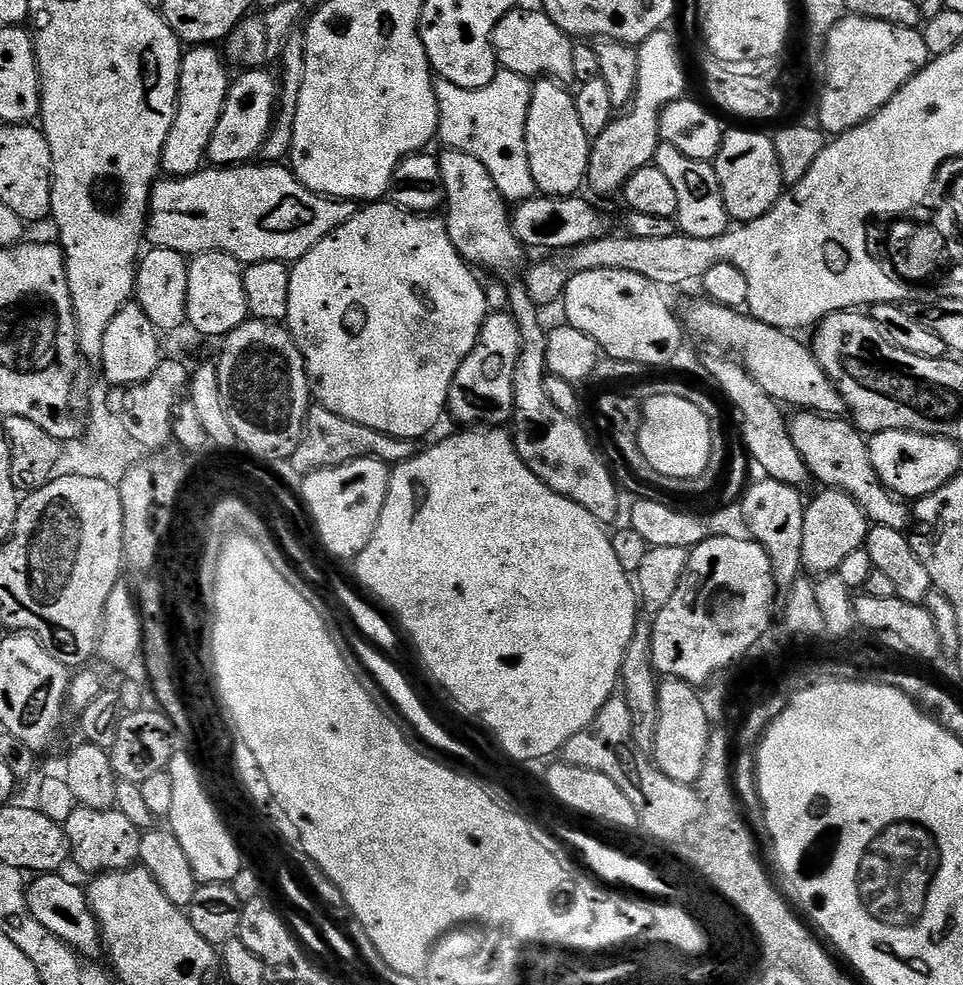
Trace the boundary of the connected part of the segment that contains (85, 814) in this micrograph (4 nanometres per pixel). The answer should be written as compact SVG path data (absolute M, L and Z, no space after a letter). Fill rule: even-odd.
M77 806L62 827L68 835L71 863L76 863L84 872L117 872L133 867L140 859L141 829L136 828L134 822L129 822L114 806L106 810Z

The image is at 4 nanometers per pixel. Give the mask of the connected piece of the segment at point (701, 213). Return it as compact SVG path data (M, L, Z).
M661 142L656 151L654 166L666 174L678 198L678 210L674 219L683 235L690 238L718 238L729 231L730 217L722 198L722 186L718 182L715 163L689 158L682 154L682 150Z

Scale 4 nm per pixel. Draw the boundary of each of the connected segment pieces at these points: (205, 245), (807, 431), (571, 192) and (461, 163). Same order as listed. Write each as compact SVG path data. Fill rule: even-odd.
M276 162L256 163L233 167L208 166L193 176L157 179L152 185L152 197L148 203L147 243L153 248L178 250L189 258L201 256L204 252L225 252L245 266L275 260L295 262L314 250L318 242L331 236L338 226L358 211L355 200L333 200L331 196L311 192L291 167Z
M800 410L791 417L788 429L798 454L806 462L811 479L825 489L836 488L850 494L862 506L873 525L890 526L890 530L904 532L910 524L910 508L896 493L889 492L870 462L870 450L865 433L844 418L822 416L818 412ZM845 420L845 421L844 421ZM905 504L905 505L904 505Z
M540 78L532 84L530 110L526 118L526 154L537 193L546 196L575 196L588 179L588 159L592 149L582 121L578 119L576 97L559 80Z
M444 148L441 153L438 159L442 170L450 242L454 242L458 254L477 269L489 268L492 272L514 271L523 262L526 249L514 234L509 201L494 186L490 170L486 170L486 166L478 162L478 158L465 152Z

